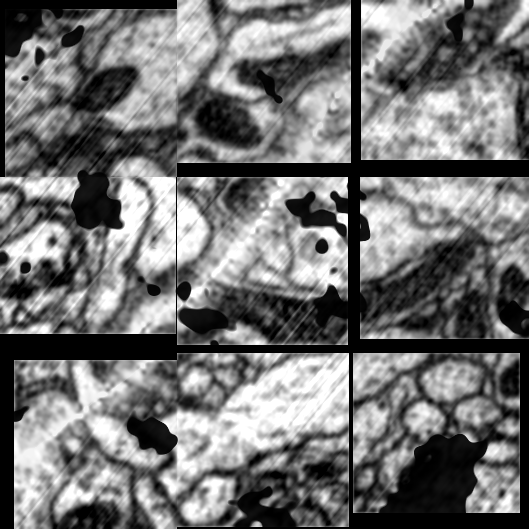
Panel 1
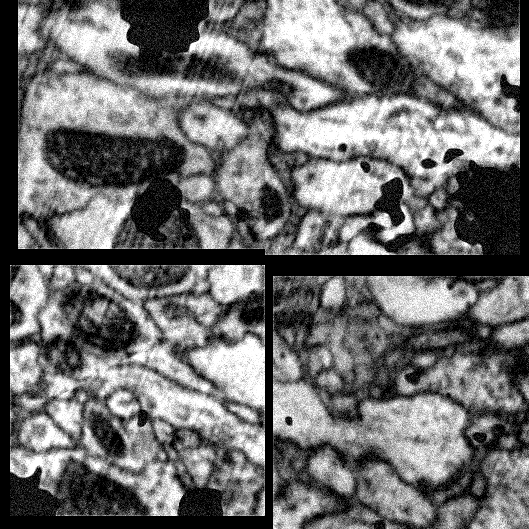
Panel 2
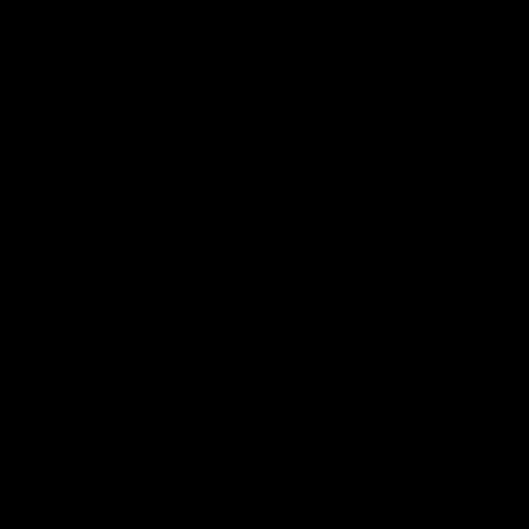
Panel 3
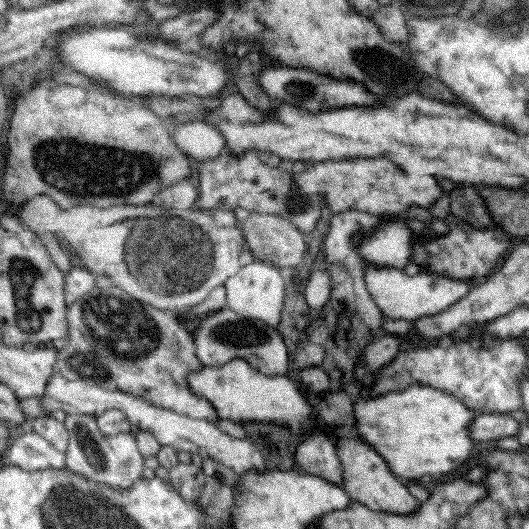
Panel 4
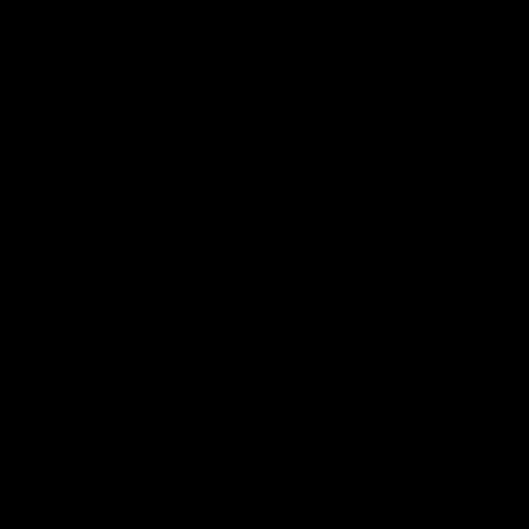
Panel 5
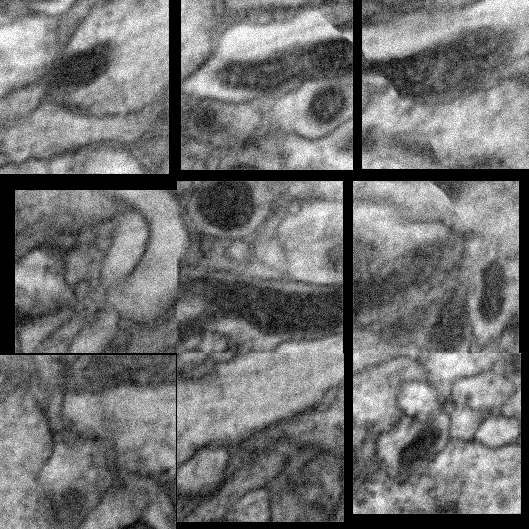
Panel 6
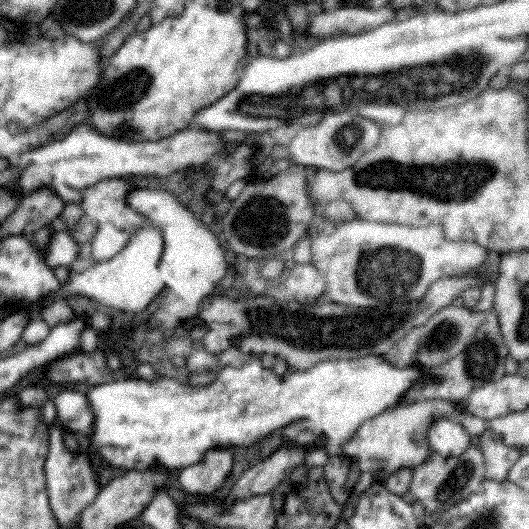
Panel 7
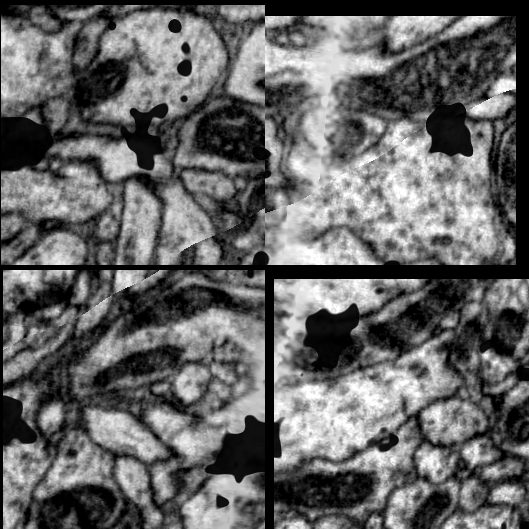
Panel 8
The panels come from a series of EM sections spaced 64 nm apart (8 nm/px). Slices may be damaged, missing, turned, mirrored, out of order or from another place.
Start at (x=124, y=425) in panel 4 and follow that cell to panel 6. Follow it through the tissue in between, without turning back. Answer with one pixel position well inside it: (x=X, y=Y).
(x=417, y=400)

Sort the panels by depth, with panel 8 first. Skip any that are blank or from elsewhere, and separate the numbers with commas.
8, 1, 6, 7, 2, 4

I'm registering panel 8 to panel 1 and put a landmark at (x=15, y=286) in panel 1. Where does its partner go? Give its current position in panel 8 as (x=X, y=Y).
(x=27, y=301)

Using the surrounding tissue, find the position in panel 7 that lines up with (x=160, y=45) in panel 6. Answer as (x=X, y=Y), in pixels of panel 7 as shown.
(x=193, y=73)

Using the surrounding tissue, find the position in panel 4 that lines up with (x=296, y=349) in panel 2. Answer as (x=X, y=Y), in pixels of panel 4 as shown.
(x=285, y=345)

